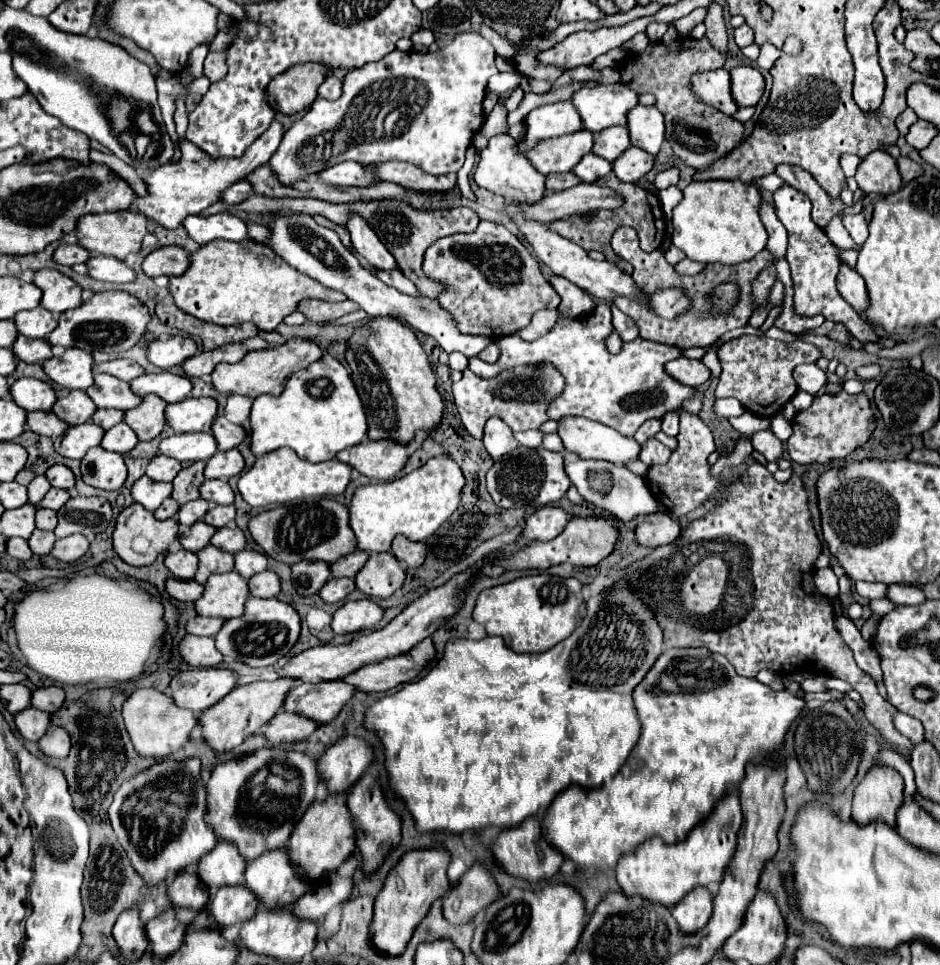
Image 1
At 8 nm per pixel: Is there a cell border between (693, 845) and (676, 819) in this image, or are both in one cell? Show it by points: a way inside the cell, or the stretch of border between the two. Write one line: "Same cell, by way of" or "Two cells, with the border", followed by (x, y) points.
Two cells, with the border (654, 836), (660, 837), (666, 844), (680, 843), (687, 838), (687, 835), (695, 828), (695, 825), (699, 825), (701, 821), (708, 817)

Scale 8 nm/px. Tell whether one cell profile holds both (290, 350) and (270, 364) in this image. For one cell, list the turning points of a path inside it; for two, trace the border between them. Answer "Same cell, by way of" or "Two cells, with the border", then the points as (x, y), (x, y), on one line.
Same cell, by way of (270, 358)

